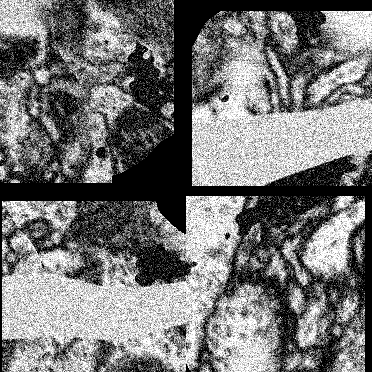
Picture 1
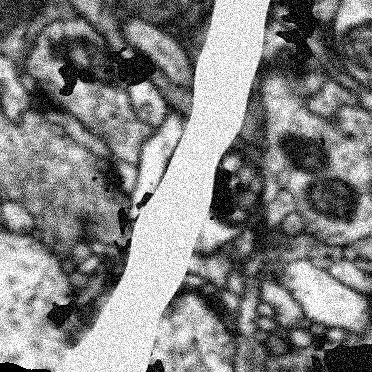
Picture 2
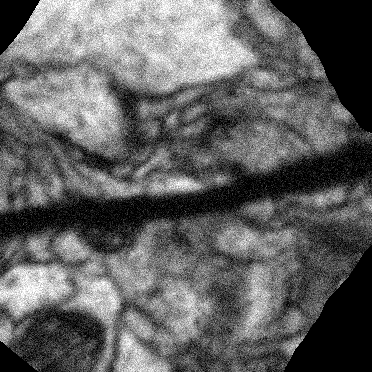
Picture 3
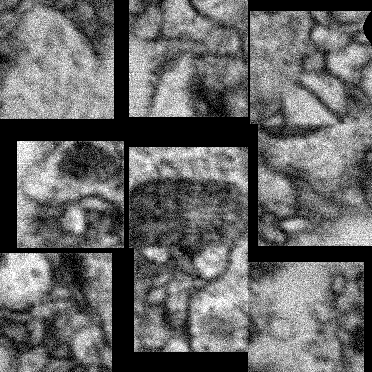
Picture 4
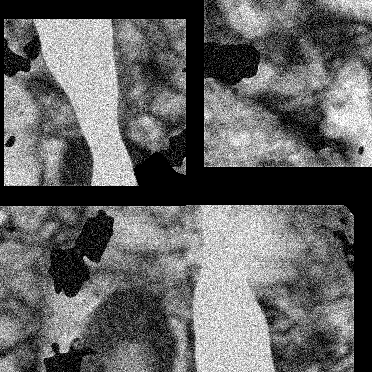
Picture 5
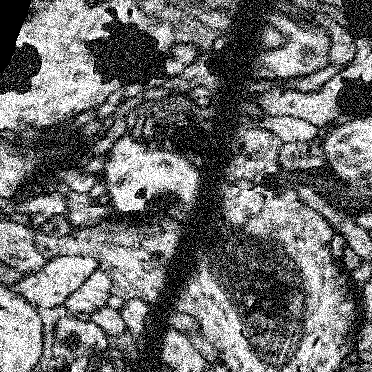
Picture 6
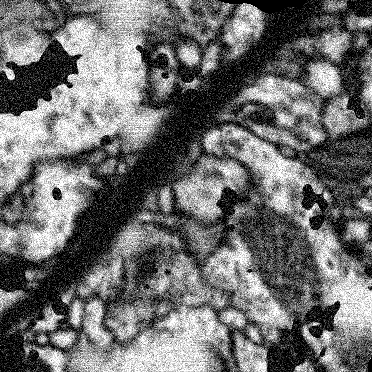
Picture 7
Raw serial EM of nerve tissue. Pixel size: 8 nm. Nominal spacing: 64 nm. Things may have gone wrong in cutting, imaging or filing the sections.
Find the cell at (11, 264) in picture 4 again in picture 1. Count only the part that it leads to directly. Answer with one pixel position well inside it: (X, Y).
(330, 247)

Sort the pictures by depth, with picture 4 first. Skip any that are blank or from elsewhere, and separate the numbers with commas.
4, 5, 6, 7, 1, 3, 2

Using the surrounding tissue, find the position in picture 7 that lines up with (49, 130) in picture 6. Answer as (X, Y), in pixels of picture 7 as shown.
(69, 175)

